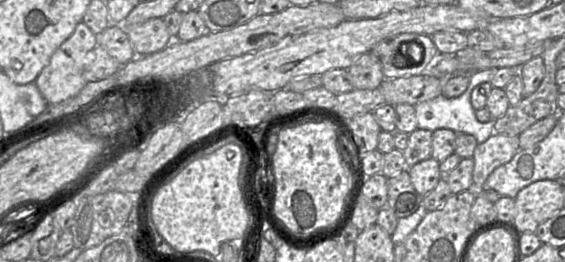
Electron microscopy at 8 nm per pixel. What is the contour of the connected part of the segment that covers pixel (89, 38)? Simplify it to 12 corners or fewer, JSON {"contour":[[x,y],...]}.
{"contour":[[80,21],[35,80],[48,104],[85,86],[97,35]]}

